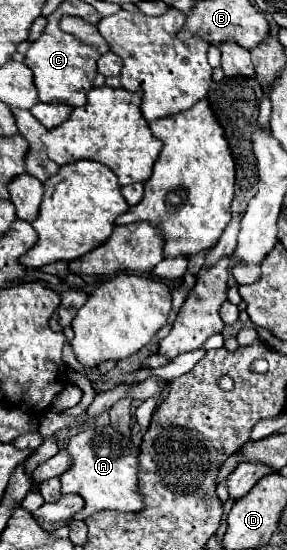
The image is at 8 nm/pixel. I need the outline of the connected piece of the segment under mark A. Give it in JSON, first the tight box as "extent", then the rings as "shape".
{"extent":[61,426,143,520],"shape":[[[87,426],[69,440],[67,452],[73,464],[61,474],[61,492],[83,496],[85,508],[77,512],[77,520],[85,520],[97,510],[137,512],[143,508],[137,492],[137,448],[131,440],[125,440],[111,426],[107,426],[107,430],[101,426]]]}

